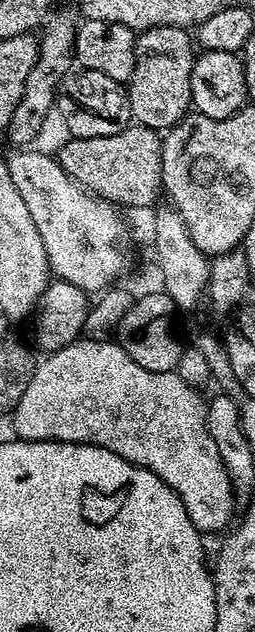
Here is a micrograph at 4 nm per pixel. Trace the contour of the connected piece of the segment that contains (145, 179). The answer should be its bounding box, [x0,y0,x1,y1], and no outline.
[58,126,162,208]

